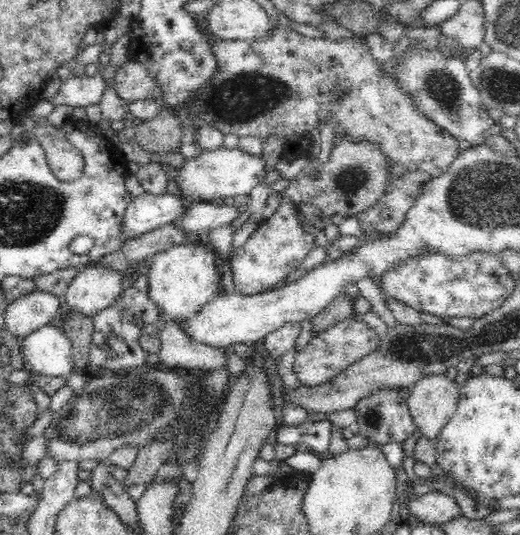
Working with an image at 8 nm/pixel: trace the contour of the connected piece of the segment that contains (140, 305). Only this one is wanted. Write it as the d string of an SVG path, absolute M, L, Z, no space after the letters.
M149 266L140 269L140 275L125 291L119 293L115 303L102 309L94 316L94 329L90 345L88 373L97 369L110 369L119 373L120 369L141 367L145 365L147 351L141 347L141 335L161 333L164 328L165 315L159 313L159 306L149 298Z

